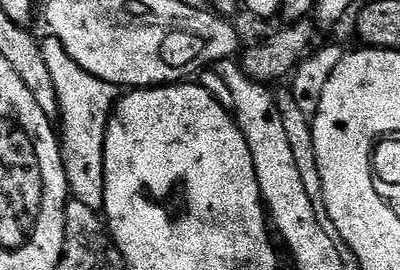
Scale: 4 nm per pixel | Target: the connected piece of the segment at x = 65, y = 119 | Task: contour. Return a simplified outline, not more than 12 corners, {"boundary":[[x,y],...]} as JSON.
{"boundary":[[53,37],[60,146],[73,202],[101,212],[113,83],[93,79]]}

